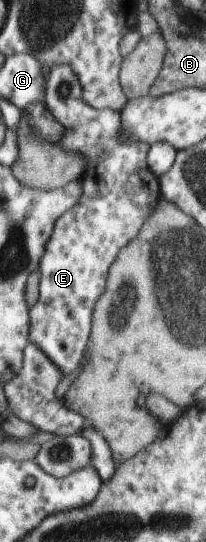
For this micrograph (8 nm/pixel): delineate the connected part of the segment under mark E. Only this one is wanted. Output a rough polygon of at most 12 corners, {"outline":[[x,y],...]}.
{"outline":[[52,66],[58,149],[83,193],[38,265],[30,342],[65,375],[117,254],[160,196],[150,145]]}

